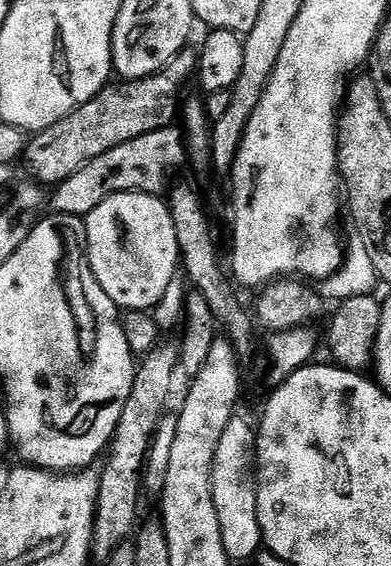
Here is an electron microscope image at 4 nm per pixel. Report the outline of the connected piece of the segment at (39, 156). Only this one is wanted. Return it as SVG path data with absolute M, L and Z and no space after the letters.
M182 50L165 69L149 78L123 80L118 83L120 86L104 86L94 98L57 120L57 124L38 131L28 141L21 159L22 165L27 165L26 173L44 187L55 188L73 176L73 172L85 168L87 162L105 156L109 148L117 148L117 144L125 144L125 140L137 140L137 136L172 125L175 117L178 119L181 114L179 97L183 94L183 85L197 74L199 54L193 50Z

